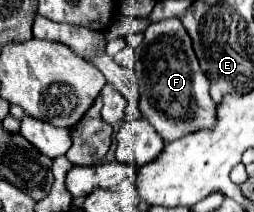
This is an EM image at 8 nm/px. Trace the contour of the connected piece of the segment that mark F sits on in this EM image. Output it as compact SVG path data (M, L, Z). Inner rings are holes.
M178 18L150 24L144 32L144 42L136 48L134 74L142 94L140 108L164 142L172 142L216 122L216 104L208 94L210 82L202 72L192 50L192 40Z

